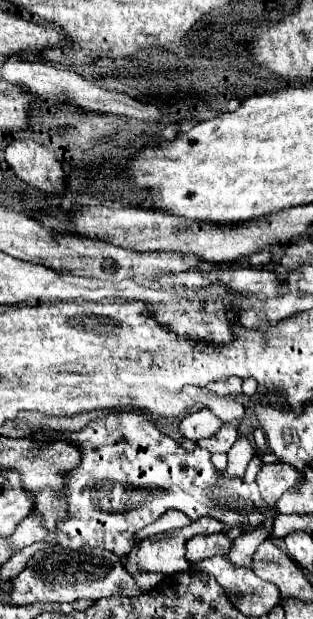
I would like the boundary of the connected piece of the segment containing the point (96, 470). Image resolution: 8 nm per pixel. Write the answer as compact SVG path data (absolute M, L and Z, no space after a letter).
M136 413L102 417L76 433L42 431L36 437L76 439L84 447L80 467L66 475L66 489L60 491L60 495L68 497L70 507L70 519L58 523L56 531L56 541L64 549L104 547L118 557L128 555L132 535L170 509L182 511L190 521L208 515L228 527L242 529L258 529L264 525L266 515L278 515L276 505L266 505L258 485L246 483L244 477L222 475L216 467L212 469L206 449L182 449L176 439Z

